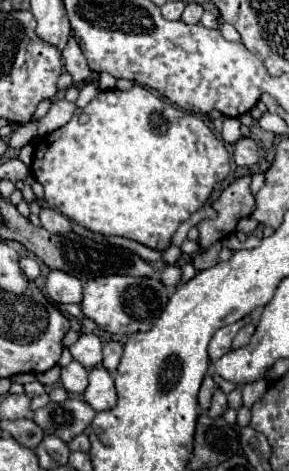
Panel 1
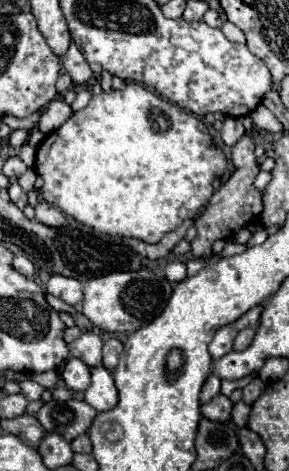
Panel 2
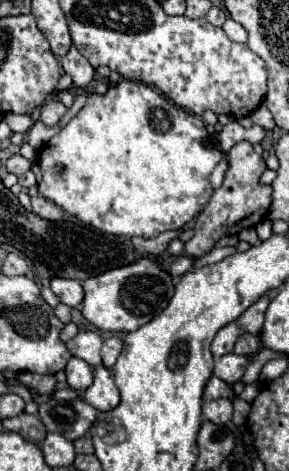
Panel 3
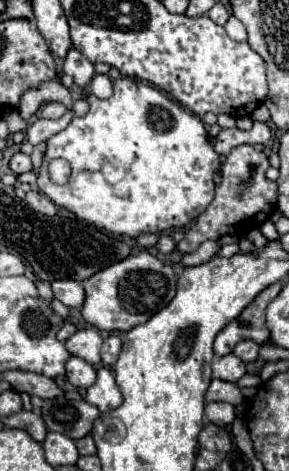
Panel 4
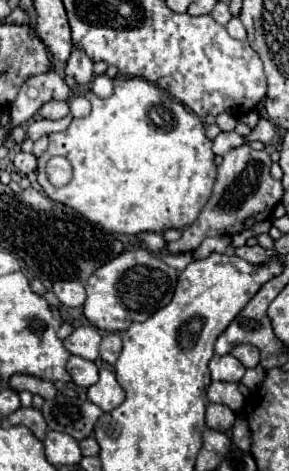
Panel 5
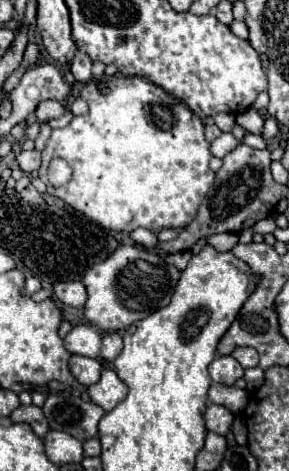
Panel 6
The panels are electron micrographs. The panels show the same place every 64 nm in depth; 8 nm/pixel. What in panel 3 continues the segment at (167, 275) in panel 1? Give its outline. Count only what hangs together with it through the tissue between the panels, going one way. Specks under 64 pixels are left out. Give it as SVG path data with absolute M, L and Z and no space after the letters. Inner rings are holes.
M178 256L178 258L172 262L170 272L172 272L172 276L180 276L180 274L188 272L192 266L194 266L194 258L188 258L188 256Z

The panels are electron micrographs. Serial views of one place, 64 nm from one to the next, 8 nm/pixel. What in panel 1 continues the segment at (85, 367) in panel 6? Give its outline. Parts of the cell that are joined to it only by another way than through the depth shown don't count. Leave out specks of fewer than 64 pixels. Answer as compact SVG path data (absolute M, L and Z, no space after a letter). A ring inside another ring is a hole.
M72 360L68 366L62 368L62 384L68 392L82 394L88 386L88 370L80 362Z

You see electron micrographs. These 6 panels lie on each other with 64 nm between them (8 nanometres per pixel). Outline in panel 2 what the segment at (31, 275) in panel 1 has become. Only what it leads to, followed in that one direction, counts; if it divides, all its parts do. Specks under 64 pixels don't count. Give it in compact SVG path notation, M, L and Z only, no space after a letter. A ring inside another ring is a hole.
M16 256L16 258L12 260L12 268L18 270L20 274L28 276L28 278L34 276L34 266L32 266L32 262L30 262L26 256Z

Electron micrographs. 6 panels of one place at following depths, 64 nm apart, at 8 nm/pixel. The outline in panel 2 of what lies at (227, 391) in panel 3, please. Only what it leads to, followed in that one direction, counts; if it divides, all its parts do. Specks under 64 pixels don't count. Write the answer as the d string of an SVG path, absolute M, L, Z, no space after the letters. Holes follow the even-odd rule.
M210 374L208 380L206 380L206 384L204 384L204 388L202 388L200 400L202 400L202 404L206 404L208 400L212 400L218 394L220 394L220 378L214 376L214 374Z

